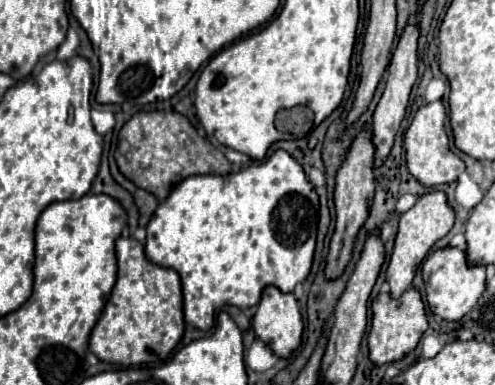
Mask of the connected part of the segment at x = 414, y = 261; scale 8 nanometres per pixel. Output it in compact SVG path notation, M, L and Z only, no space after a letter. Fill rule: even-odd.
M430 191L430 193L422 195L420 201L400 217L394 251L390 257L388 271L386 271L392 297L400 297L412 285L412 279L414 279L416 269L420 267L422 259L432 249L432 245L452 229L454 219L456 219L454 209L448 205L448 197L444 191Z

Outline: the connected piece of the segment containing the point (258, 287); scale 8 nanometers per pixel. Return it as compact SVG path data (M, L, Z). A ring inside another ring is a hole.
M276 151L272 157L268 157L265 161L254 162L246 169L238 171L238 173L230 173L230 175L194 175L184 179L180 185L176 185L172 189L172 193L168 195L166 201L162 201L158 205L158 209L154 211L148 227L146 227L146 257L162 267L170 267L180 275L182 281L183 294L183 314L186 323L200 329L209 331L213 328L214 317L218 313L220 307L224 305L238 305L240 309L248 309L252 305L256 305L260 301L262 289L268 285L278 287L284 293L292 293L294 287L302 281L306 281L310 269L312 269L312 257L314 257L314 247L316 247L316 229L318 229L318 211L320 211L320 203L318 203L318 193L314 191L312 183L308 181L308 177L304 175L304 169L300 167L300 163L296 163L286 151Z

